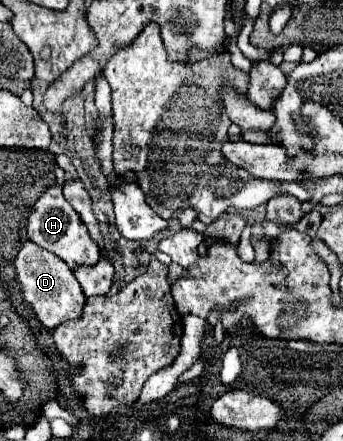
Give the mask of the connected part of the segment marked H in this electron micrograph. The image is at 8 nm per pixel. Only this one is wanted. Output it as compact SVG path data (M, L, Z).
M57 168L57 184L47 188L37 200L37 204L33 204L33 212L27 224L29 238L37 242L41 248L57 254L63 262L67 262L71 270L75 270L75 266L81 266L81 264L95 264L101 258L101 250L97 248L97 242L89 236L89 230L85 228L85 224L81 224L81 218L77 216L77 212L73 212L73 206L65 200L61 188L63 188L63 170Z

